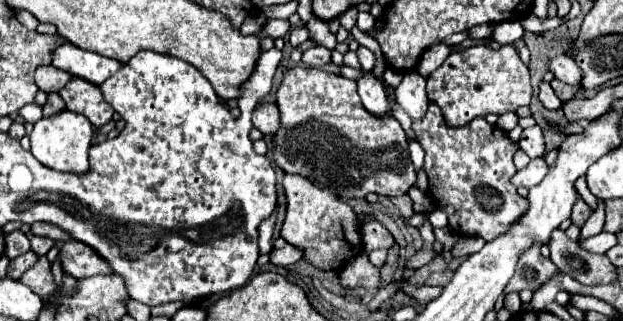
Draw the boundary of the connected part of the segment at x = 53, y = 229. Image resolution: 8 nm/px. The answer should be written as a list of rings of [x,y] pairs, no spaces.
[[[46,222],[33,223],[30,231],[33,235],[49,237],[57,243],[64,243],[71,240],[71,235],[69,233],[61,230],[56,225]]]

